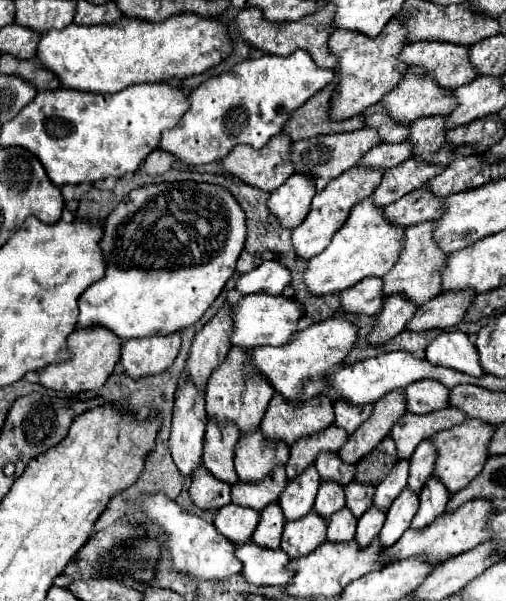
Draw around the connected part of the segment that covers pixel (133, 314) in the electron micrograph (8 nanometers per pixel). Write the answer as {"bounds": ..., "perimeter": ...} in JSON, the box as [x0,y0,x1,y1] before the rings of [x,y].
{"bounds":[79,182,245,338],"perimeter":[[[161,182],[137,188],[107,216],[101,250],[107,262],[107,274],[91,284],[79,298],[79,324],[87,328],[101,324],[123,338],[167,336],[193,326],[213,300],[221,294],[225,282],[235,274],[235,262],[245,246],[245,212],[229,190],[205,182]]]}

